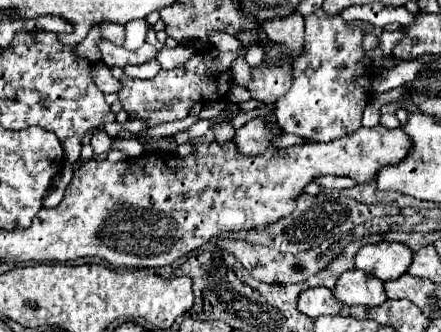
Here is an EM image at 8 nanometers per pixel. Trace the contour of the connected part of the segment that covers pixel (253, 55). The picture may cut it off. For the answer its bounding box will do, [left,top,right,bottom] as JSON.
[245,44,263,66]

